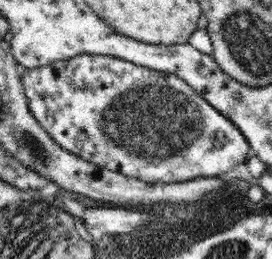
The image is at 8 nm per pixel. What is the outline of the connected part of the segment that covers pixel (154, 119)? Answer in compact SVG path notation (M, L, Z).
M81 53L69 60L52 62L41 68L21 68L21 80L24 86L24 95L28 100L30 113L38 120L38 123L52 136L52 139L70 153L76 154L80 159L89 161L94 165L120 172L128 177L133 177L146 183L180 183L188 179L218 176L234 169L239 163L244 163L251 155L250 144L240 131L223 113L210 105L196 90L192 89L186 81L177 75L156 71L141 65L124 61L119 57L90 55Z

